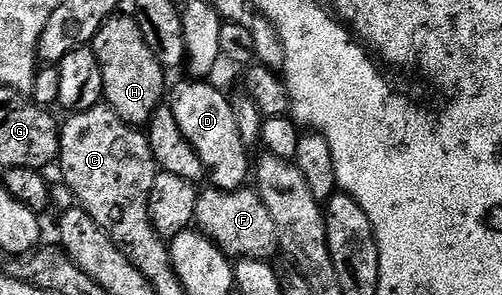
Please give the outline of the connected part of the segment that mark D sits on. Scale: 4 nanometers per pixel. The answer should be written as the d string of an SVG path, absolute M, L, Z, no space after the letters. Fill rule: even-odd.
M186 78L186 83L172 84L167 95L167 105L183 129L183 137L191 141L199 161L203 161L208 182L218 191L240 191L251 179L250 148L243 145L239 137L239 125L235 125L235 113L229 104L230 96L219 88L212 87L212 82Z

